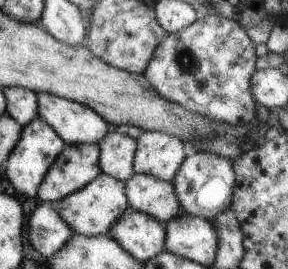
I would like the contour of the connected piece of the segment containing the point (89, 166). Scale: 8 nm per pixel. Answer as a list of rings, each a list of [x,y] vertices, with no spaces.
[[[65,144],[37,191],[38,199],[55,202],[82,189],[101,171],[99,144]]]

